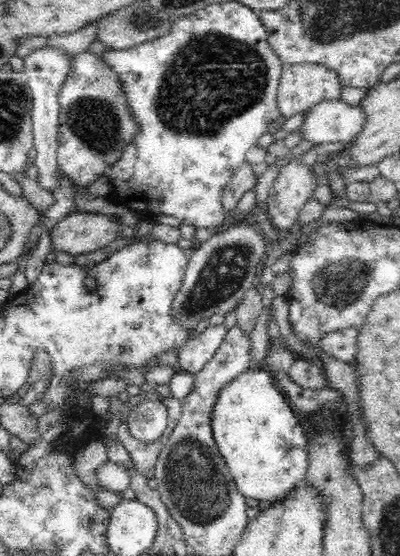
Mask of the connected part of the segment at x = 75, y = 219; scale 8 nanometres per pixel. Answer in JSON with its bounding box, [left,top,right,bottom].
[50,213,122,257]

